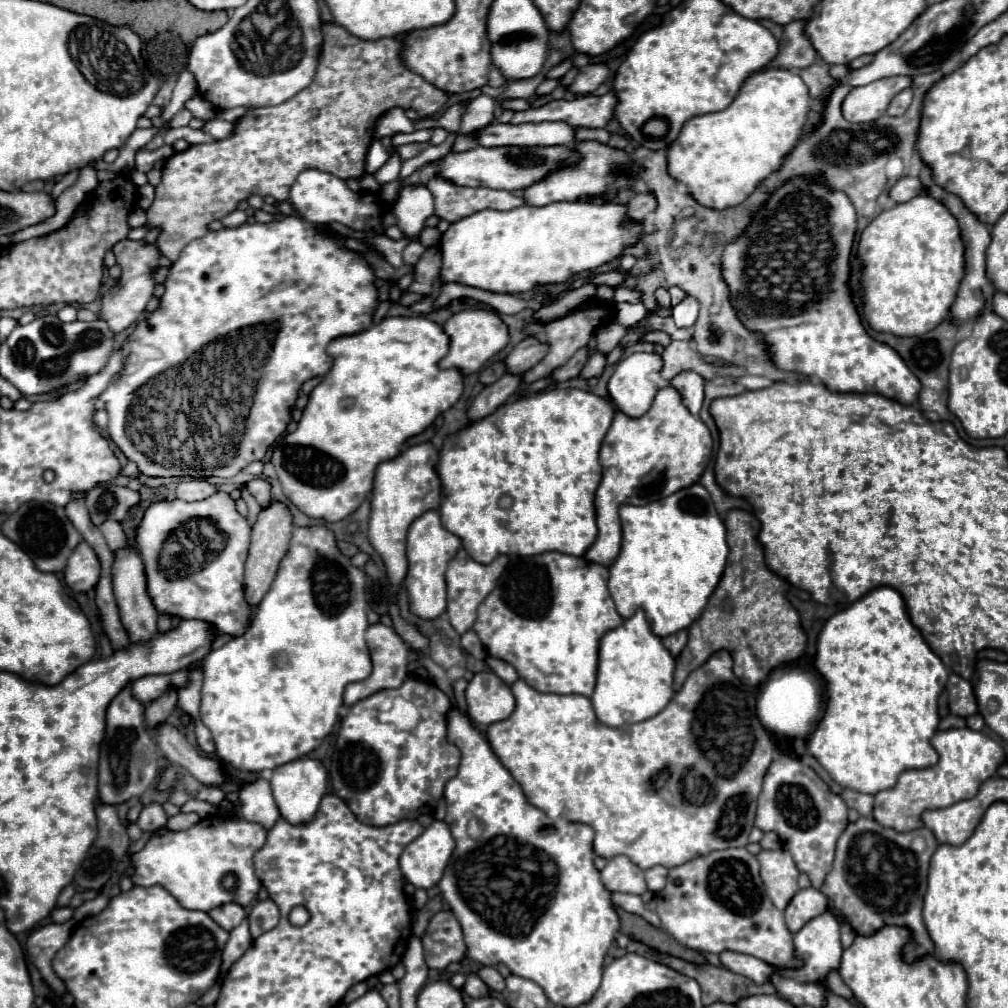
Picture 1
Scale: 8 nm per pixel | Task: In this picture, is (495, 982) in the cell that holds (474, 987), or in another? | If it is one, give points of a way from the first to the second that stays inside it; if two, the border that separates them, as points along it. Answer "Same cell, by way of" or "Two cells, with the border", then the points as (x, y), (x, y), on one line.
Two cells, with the border (476, 973), (487, 984), (487, 987), (489, 987), (489, 989), (493, 993)

